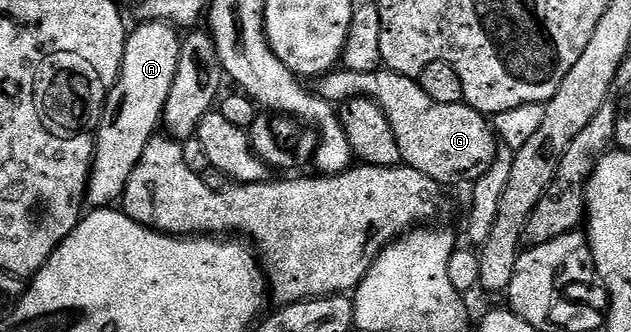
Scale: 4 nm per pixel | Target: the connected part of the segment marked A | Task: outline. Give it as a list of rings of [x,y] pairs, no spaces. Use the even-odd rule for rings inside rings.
[[[154,20],[140,22],[137,25],[136,29],[133,27],[128,33],[120,77],[107,89],[106,99],[103,101],[103,113],[95,132],[96,154],[92,158],[92,170],[88,174],[86,193],[87,203],[93,209],[115,205],[123,197],[126,182],[130,182],[130,174],[134,172],[134,166],[138,166],[138,158],[142,158],[142,150],[146,150],[146,146],[161,127],[164,118],[164,103],[166,98],[170,98],[170,86],[174,86],[174,70],[178,70],[181,33],[171,24],[163,24]]]

